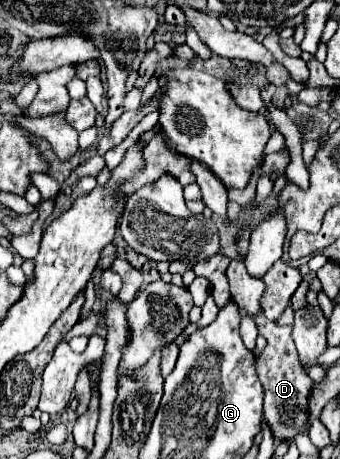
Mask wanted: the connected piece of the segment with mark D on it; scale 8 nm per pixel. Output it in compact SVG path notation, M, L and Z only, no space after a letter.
M262 312L254 314L254 322L258 326L258 334L266 338L266 348L256 360L256 370L258 378L264 388L264 416L268 420L268 426L274 434L274 440L294 440L298 432L306 432L308 424L308 396L312 390L312 380L306 374L306 370L298 364L298 352L292 342L292 328L290 326L278 326L270 322Z

